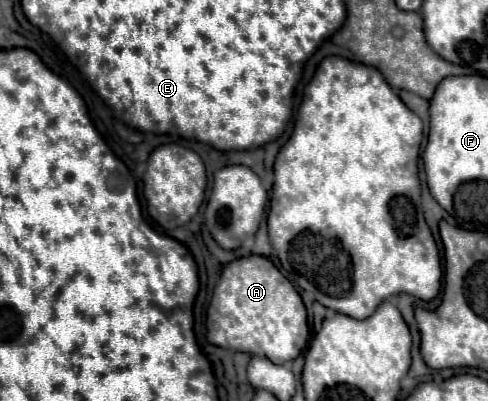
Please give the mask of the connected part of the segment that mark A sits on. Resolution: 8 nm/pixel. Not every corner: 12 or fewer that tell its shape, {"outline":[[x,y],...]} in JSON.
{"outline":[[265,256],[227,264],[213,346],[295,360],[309,340],[293,284]]}

